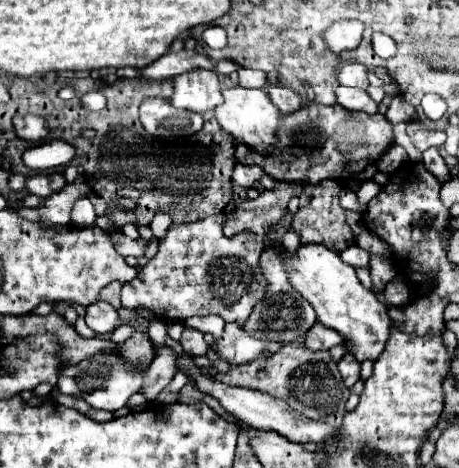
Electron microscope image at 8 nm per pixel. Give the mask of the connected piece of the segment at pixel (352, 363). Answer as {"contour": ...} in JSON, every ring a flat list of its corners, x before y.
{"contour":[[344,354,344,358,338,362,338,370,348,388,360,380,360,362,352,354]]}

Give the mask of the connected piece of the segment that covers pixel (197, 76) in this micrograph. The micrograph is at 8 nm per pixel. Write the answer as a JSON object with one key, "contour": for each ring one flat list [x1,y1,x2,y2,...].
{"contour":[[192,70,172,78,174,94,170,102,176,108,184,108,198,114,210,114,220,102,220,82,214,70]]}

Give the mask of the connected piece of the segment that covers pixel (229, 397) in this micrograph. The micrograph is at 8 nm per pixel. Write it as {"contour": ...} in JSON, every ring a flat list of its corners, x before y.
{"contour":[[188,354,178,356,178,368,180,368,182,372,186,372,186,374,192,376,194,386,196,386,200,392,214,396,214,398,220,402,220,406,222,406,228,414,236,416,240,422,244,422,244,424,248,424,248,426,252,426,252,428,274,430,274,432,282,434,284,438,288,438,288,440,292,440,292,442,300,442,300,444,306,444,306,442,324,444,328,438,334,438,332,428,330,428,328,424,318,422,318,420,310,420,310,418,306,418,306,416,296,414,284,400,272,398,272,396,262,394,262,392,258,392,258,390,234,388,234,386,222,386,222,382,214,382,214,378,208,376,208,374,204,374,204,372,196,366,194,358,190,358]]}

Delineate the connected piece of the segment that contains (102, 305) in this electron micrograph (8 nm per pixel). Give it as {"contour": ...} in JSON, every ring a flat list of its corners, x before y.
{"contour":[[94,302,86,306,86,324,96,332,96,334,110,334,118,324,118,314,116,310,106,304,106,302]]}

